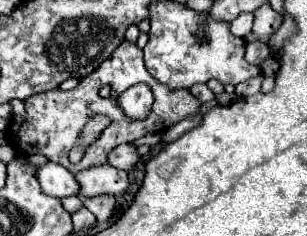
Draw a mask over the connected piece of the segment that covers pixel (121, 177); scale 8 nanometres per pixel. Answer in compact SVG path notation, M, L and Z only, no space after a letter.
M94 166L78 172L80 194L82 196L98 196L98 194L122 194L128 188L128 174L124 170L116 170L112 166Z

